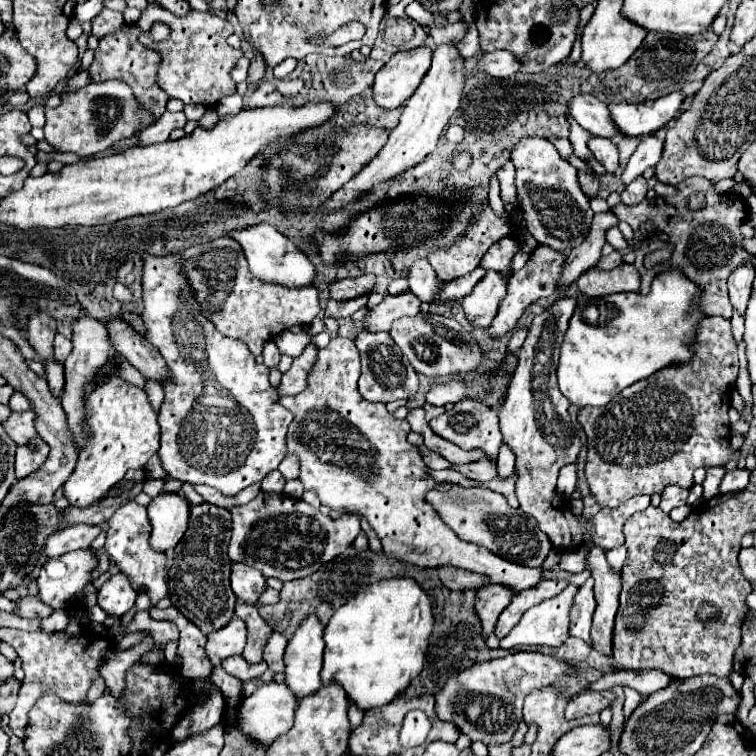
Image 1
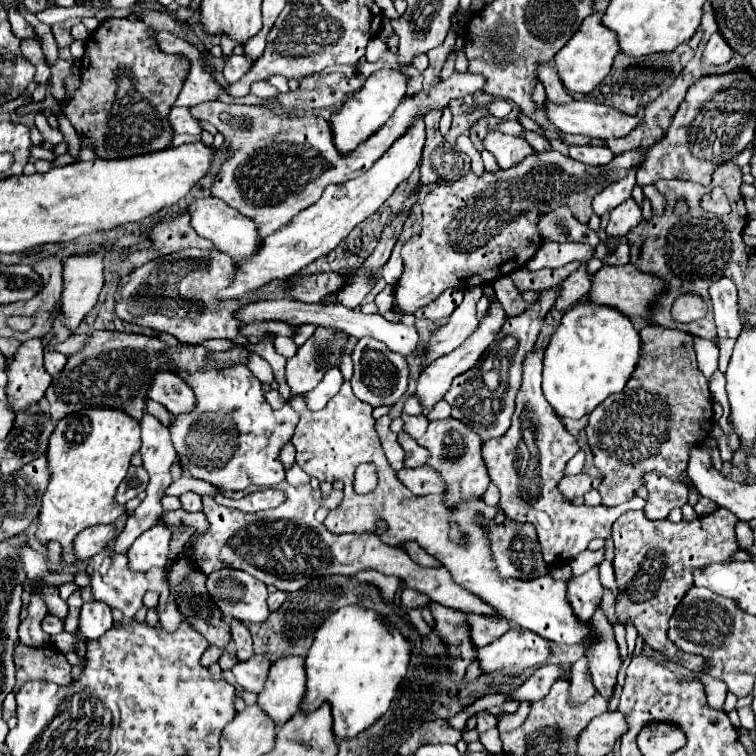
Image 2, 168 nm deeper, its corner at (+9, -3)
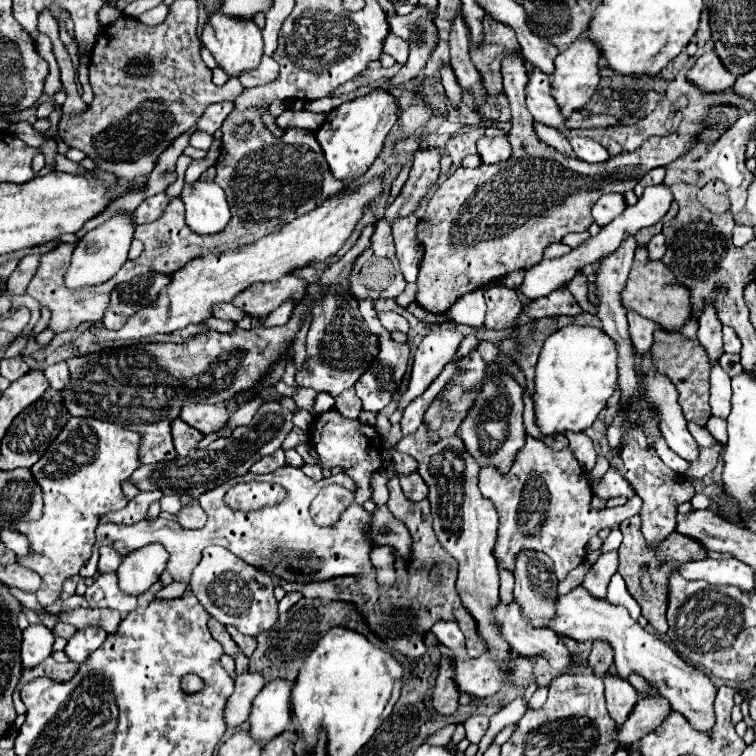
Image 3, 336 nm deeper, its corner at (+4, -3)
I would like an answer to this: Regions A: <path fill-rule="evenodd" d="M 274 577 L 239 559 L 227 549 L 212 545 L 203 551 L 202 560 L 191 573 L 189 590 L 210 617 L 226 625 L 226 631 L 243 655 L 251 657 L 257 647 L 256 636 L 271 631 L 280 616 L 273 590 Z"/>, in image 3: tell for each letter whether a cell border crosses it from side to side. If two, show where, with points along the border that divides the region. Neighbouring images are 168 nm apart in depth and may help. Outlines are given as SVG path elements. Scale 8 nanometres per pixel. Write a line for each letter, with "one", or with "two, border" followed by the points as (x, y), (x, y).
A: two, border (226, 625), (230, 624), (243, 634), (251, 635), (255, 638)

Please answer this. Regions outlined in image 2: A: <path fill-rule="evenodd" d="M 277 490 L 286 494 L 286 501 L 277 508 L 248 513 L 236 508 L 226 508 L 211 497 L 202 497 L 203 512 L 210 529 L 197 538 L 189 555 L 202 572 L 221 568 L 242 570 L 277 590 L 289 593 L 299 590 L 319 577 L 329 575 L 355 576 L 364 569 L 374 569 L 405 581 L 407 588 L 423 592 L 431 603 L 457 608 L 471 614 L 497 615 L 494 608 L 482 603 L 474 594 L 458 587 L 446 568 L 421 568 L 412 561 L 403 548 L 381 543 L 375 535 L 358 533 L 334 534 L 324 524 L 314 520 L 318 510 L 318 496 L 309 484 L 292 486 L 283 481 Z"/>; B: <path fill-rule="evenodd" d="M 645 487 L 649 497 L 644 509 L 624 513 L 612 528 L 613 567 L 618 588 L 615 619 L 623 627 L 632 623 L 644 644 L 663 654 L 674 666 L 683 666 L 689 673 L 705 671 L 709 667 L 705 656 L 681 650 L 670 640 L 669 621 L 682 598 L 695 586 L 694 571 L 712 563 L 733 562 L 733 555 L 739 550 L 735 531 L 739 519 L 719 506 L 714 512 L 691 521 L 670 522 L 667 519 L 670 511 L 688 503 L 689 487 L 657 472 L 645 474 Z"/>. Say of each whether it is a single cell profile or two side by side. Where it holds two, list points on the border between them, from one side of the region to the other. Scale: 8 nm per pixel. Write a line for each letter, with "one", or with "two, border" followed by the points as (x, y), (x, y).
A: one
B: two, border (642, 511), (651, 519), (666, 519)

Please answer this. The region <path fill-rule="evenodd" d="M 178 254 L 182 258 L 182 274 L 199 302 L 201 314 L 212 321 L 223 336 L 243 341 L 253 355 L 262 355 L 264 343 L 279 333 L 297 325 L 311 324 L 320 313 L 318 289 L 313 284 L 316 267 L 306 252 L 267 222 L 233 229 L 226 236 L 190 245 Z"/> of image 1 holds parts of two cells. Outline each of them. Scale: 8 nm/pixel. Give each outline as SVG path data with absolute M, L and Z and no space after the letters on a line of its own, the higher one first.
M261 222L247 228L233 229L226 235L239 242L247 260L249 271L267 284L282 285L283 288L300 289L314 286L316 267L306 252L299 249L294 242L280 233L273 225Z
M227 236L190 245L178 254L182 258L182 274L199 302L201 314L212 321L223 336L243 341L253 355L262 355L264 343L279 333L297 325L311 324L320 313L315 286L289 289L267 284L249 271L239 242Z

